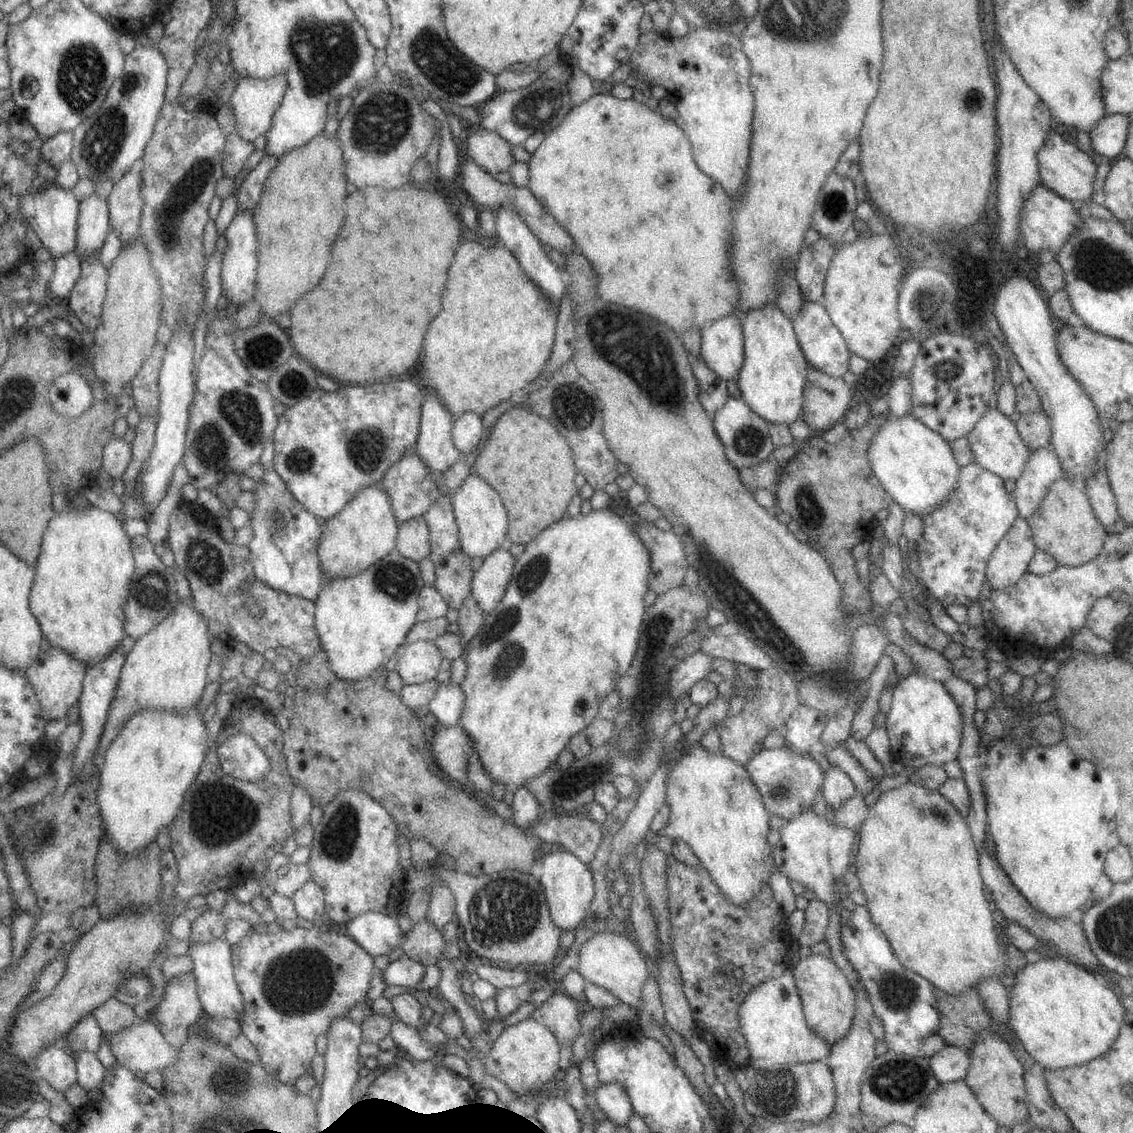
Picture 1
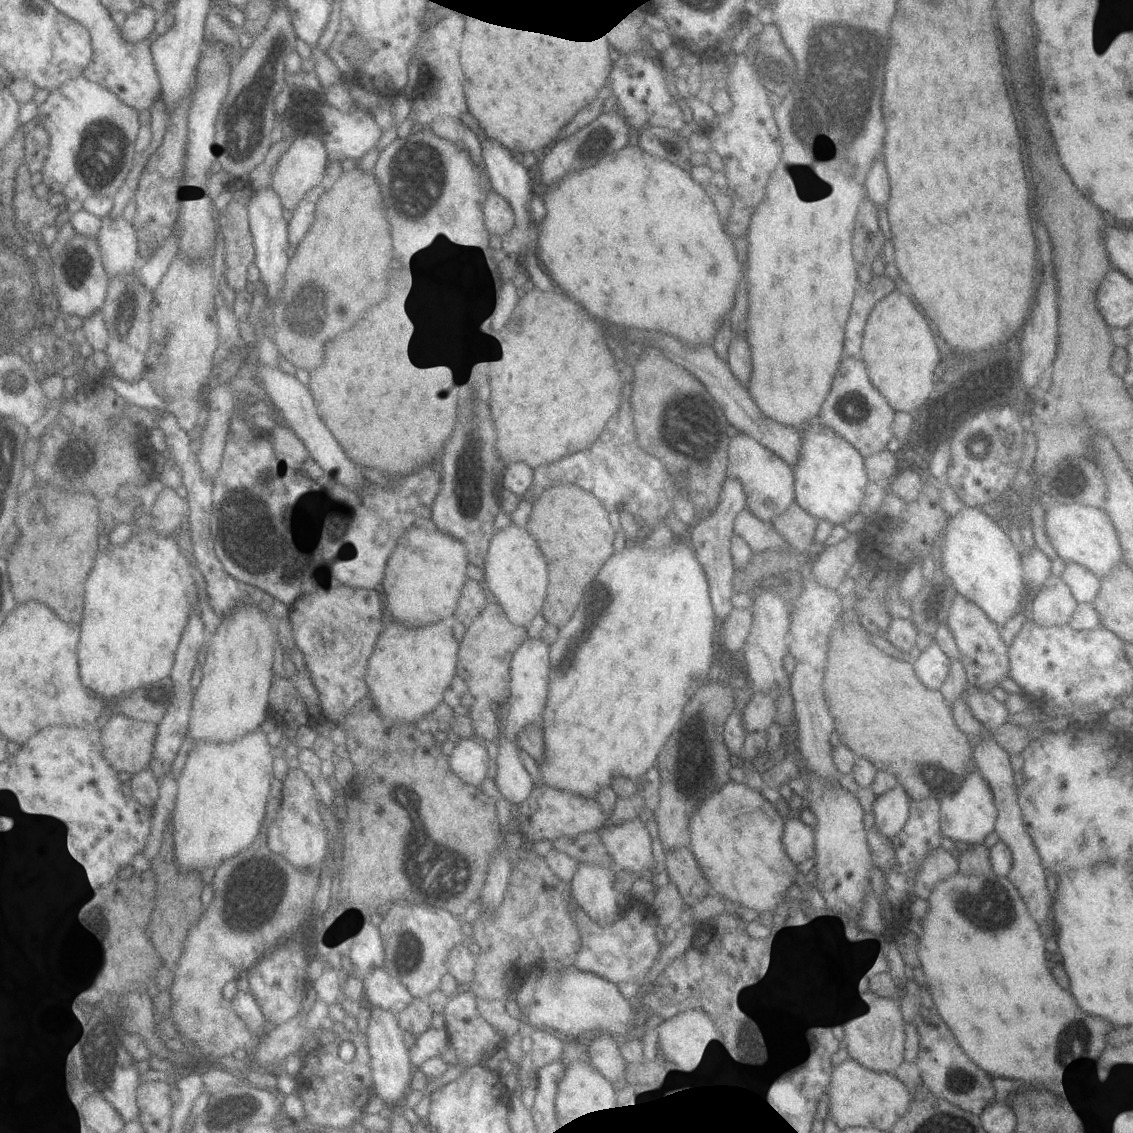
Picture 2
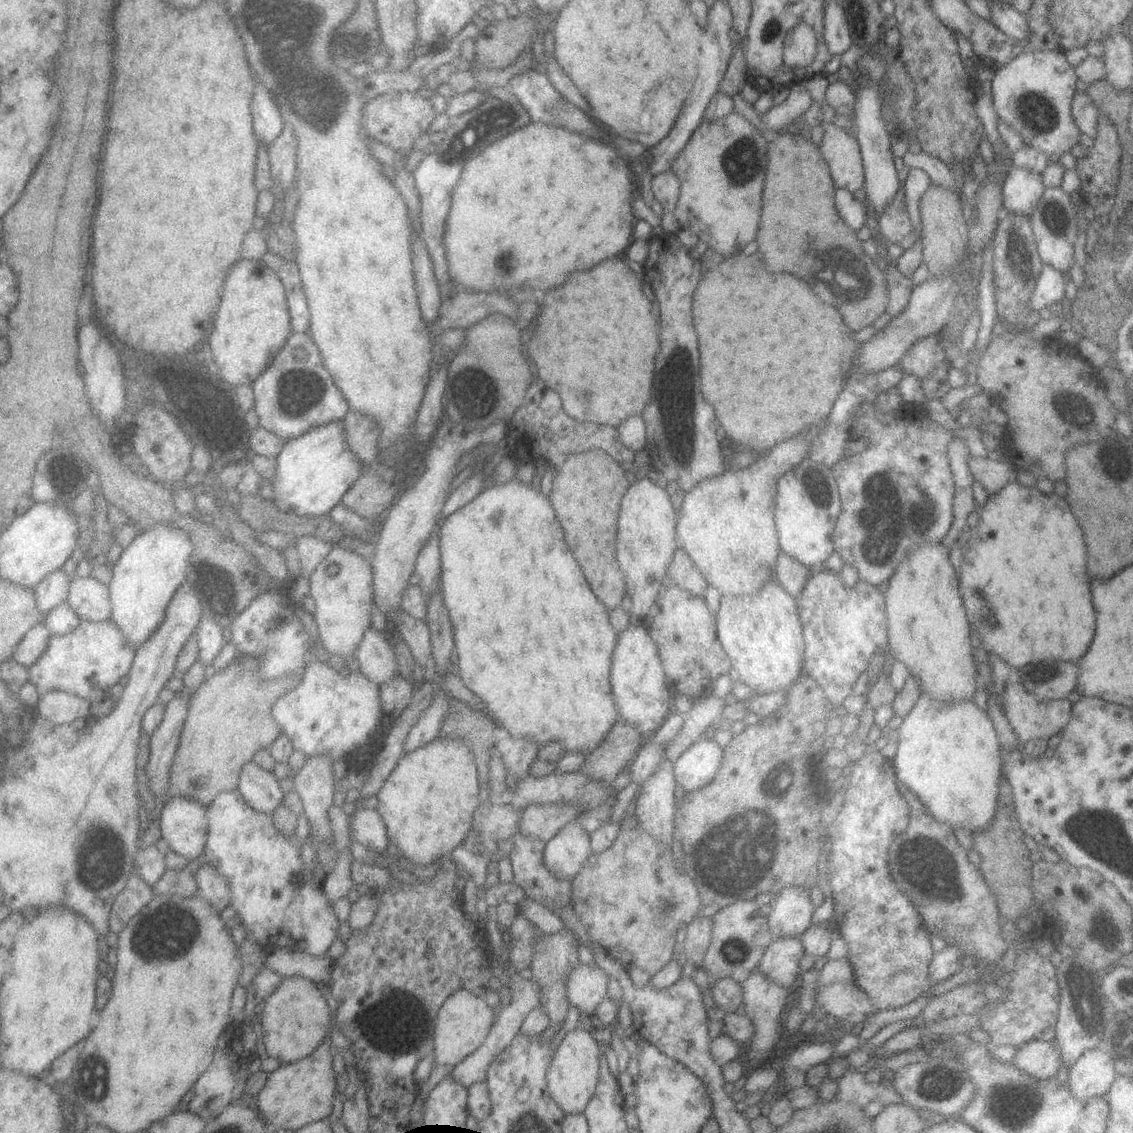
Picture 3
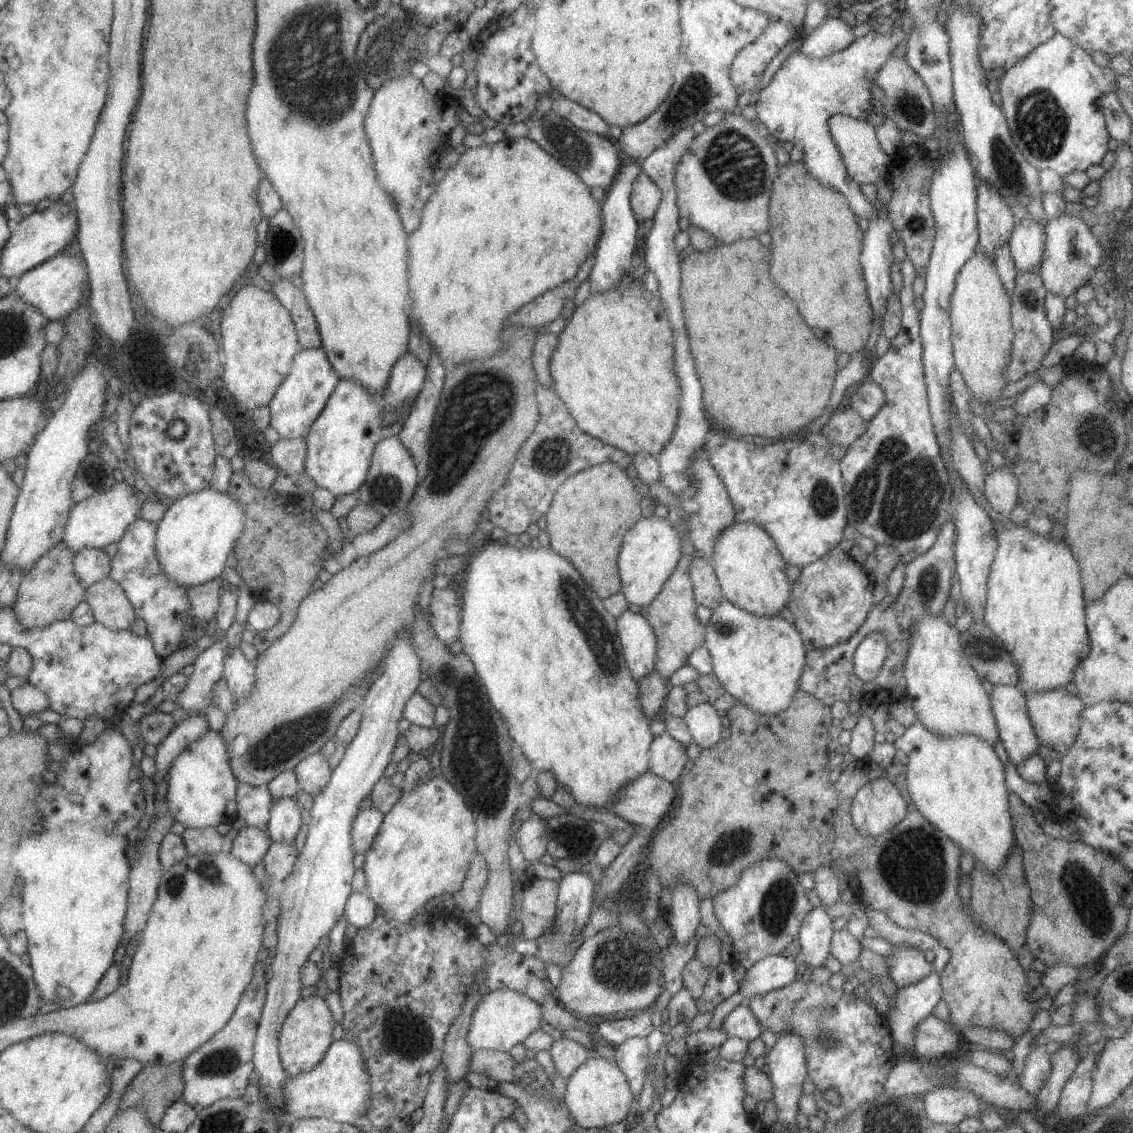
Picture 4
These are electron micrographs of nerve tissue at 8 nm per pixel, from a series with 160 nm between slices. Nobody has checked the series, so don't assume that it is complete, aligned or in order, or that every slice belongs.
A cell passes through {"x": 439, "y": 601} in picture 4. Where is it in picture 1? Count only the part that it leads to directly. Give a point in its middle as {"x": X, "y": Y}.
{"x": 668, "y": 567}

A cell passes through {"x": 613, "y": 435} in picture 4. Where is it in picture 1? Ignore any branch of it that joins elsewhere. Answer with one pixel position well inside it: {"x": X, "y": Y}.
{"x": 496, "y": 330}

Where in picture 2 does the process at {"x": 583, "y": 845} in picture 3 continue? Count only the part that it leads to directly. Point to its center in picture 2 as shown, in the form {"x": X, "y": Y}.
{"x": 593, "y": 885}

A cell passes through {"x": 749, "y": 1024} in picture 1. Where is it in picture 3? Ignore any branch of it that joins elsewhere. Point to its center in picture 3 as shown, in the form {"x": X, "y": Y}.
{"x": 299, "y": 1094}

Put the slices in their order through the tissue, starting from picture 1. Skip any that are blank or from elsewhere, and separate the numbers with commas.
1, 4, 2, 3

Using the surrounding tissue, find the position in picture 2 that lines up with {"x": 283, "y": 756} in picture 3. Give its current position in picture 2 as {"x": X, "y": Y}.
{"x": 873, "y": 770}

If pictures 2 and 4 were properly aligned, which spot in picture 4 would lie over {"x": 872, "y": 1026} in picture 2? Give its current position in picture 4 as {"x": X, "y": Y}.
{"x": 303, "y": 1016}

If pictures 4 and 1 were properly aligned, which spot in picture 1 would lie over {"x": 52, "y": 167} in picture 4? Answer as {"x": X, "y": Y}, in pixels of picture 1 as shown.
{"x": 1075, "y": 114}

